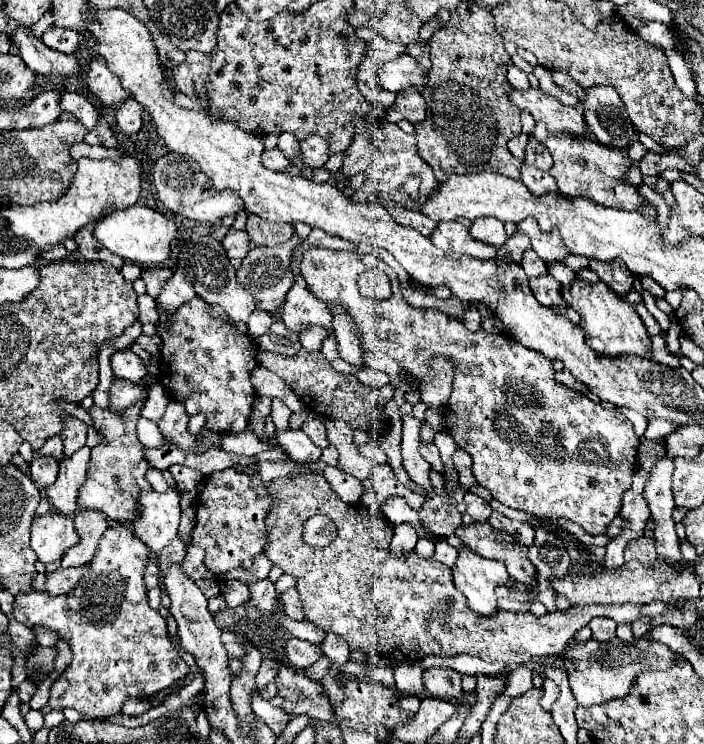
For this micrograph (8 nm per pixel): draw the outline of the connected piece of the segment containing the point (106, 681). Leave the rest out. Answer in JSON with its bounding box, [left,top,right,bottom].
[14,524,188,720]

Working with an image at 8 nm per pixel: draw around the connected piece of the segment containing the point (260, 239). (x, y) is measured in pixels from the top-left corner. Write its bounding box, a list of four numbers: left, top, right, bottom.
[246,214,294,246]

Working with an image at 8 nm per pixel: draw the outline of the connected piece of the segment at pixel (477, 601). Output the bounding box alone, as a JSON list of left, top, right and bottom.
[452,550,510,616]

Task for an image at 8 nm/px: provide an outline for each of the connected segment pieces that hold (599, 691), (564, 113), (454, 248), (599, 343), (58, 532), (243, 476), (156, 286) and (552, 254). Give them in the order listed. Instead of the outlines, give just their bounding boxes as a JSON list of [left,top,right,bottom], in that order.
[[564,636,682,706],[510,90,586,136],[430,222,498,260],[562,280,650,358],[30,512,80,564],[192,468,274,576],[142,268,172,298],[518,218,570,262]]

